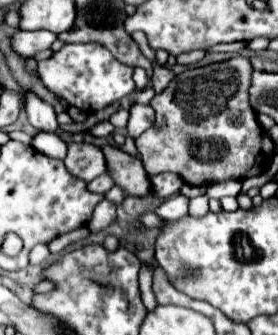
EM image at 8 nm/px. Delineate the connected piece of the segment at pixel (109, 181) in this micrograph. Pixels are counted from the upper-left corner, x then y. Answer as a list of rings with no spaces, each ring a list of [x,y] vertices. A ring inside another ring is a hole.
[[[105,172],[105,174],[101,174],[97,180],[93,180],[91,184],[89,184],[89,190],[93,190],[93,192],[101,192],[101,194],[105,194],[107,190],[111,190],[115,186],[115,182],[113,182],[113,178]]]

